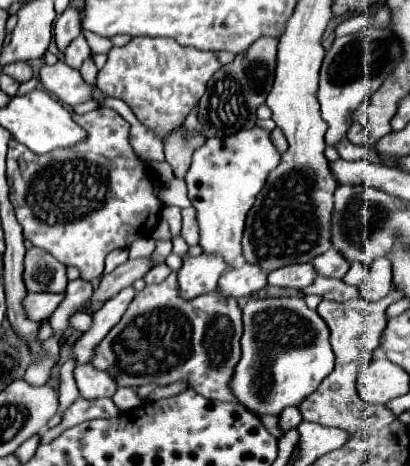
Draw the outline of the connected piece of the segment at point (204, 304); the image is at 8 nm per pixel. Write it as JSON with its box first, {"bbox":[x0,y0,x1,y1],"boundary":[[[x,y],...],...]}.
{"bbox":[91,273,241,401],"boundary":[[[171,273],[163,283],[147,285],[143,291],[137,293],[121,321],[97,345],[97,357],[93,357],[91,365],[109,373],[117,387],[139,387],[147,383],[169,385],[179,379],[187,379],[191,383],[191,389],[205,397],[219,401],[235,401],[227,383],[233,377],[237,361],[241,359],[241,333],[241,309],[235,299],[223,299],[217,295],[217,291],[211,291],[193,301],[185,301],[179,297],[177,279],[175,273]]]}

